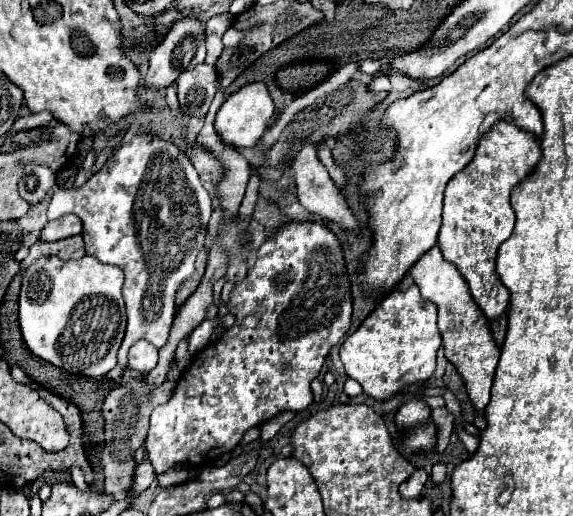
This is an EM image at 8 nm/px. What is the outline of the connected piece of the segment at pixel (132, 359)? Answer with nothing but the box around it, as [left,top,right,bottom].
[128,341,158,373]

